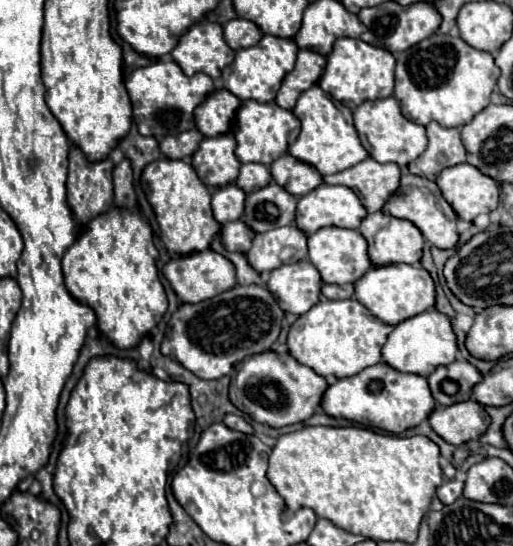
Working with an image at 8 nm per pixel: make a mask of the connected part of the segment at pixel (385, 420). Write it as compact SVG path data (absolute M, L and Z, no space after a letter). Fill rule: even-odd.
M379 362L371 368L365 368L357 376L341 378L327 386L321 398L321 408L331 418L345 418L357 424L385 430L389 434L401 434L407 428L413 428L427 420L435 408L435 402L423 376L403 374L393 370L385 362Z

